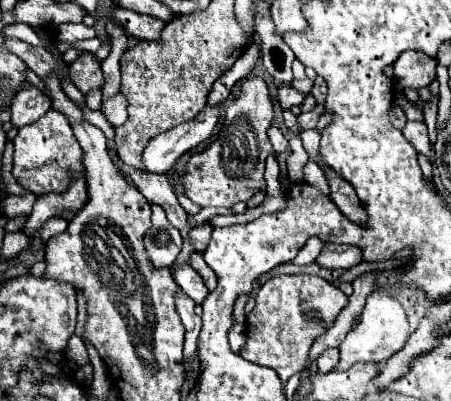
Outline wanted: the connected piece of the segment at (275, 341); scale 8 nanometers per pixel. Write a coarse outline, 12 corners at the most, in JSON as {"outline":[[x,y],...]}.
{"outline":[[279,275],[257,291],[241,357],[281,381],[347,295],[313,275]]}

